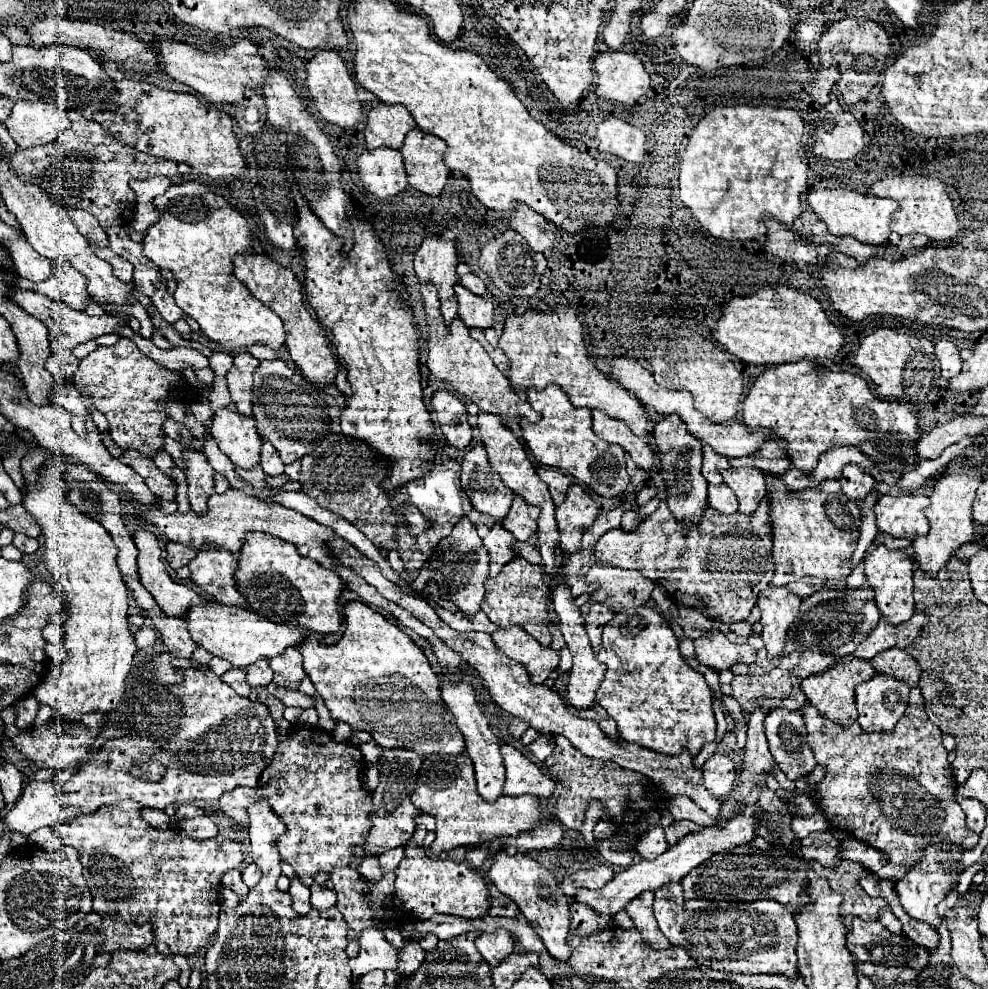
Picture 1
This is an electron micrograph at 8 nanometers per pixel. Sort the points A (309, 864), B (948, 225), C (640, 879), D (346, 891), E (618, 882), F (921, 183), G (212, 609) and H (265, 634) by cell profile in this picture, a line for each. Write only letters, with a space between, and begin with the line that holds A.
A
B F
C E
D
G H

